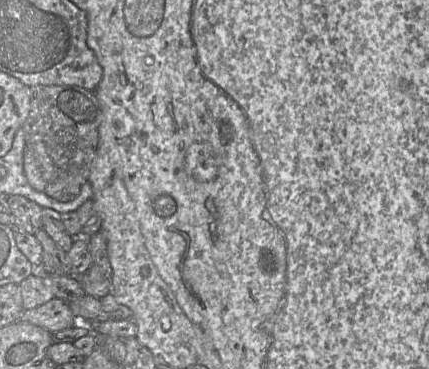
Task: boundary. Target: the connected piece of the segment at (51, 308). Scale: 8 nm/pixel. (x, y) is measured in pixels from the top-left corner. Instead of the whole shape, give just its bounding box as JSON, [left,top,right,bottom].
[20,297,77,334]

